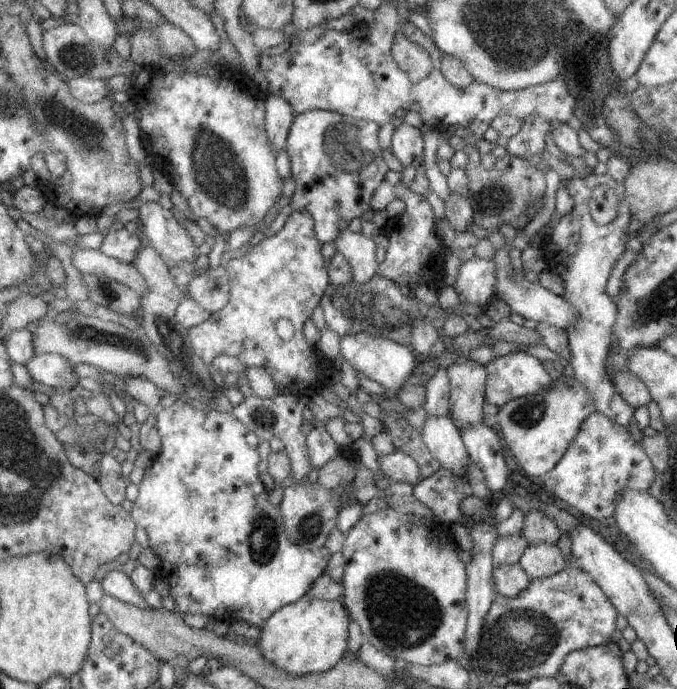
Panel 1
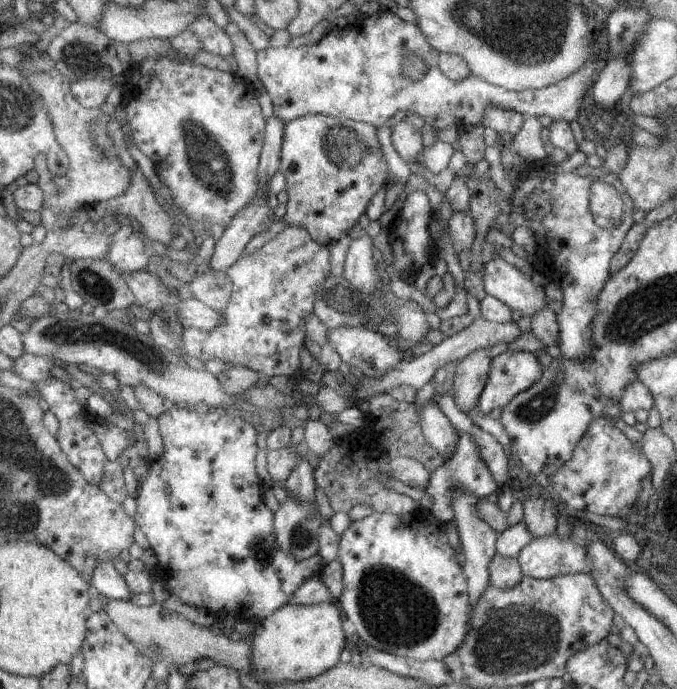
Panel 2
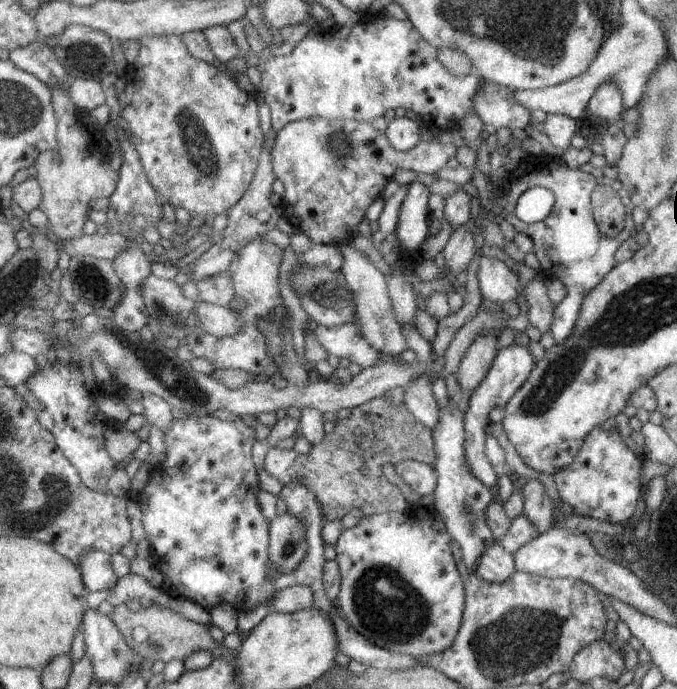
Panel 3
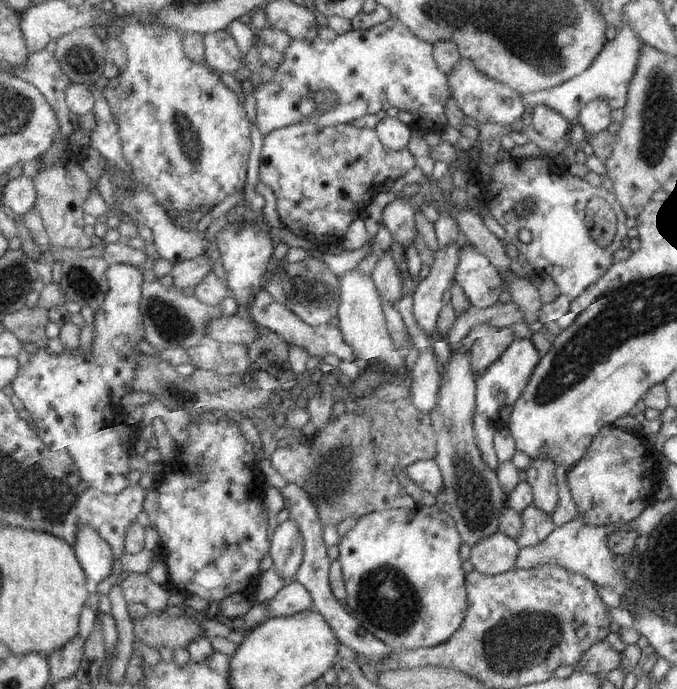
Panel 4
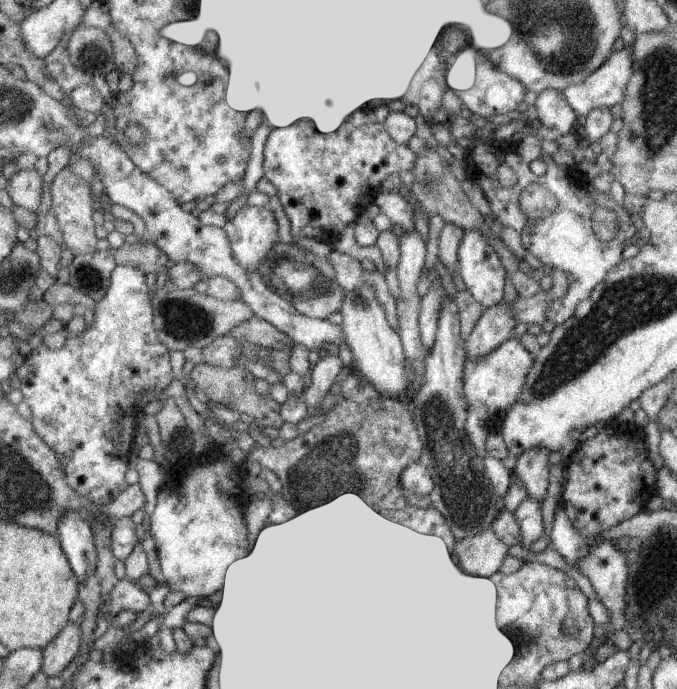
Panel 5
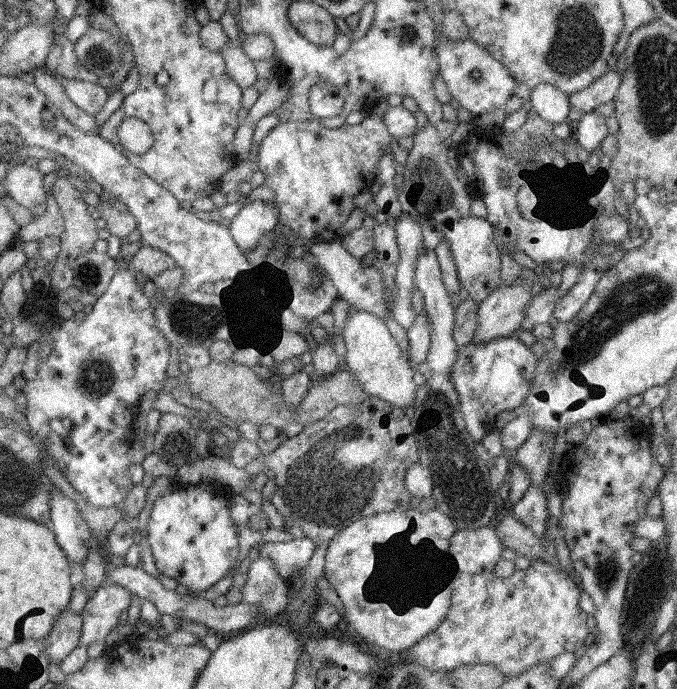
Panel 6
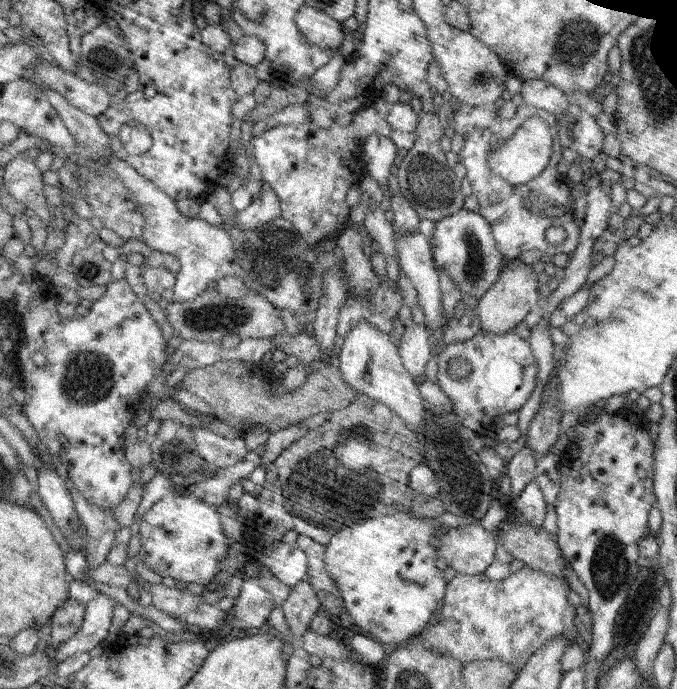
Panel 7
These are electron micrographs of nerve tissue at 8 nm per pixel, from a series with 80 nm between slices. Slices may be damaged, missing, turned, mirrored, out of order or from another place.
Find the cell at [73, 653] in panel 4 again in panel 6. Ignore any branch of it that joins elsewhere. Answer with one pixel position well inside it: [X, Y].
[67, 628]

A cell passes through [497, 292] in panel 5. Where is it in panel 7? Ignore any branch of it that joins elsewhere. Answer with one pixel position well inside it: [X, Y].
[462, 245]

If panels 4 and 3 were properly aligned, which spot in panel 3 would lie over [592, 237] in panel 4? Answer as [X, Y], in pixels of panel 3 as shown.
[600, 234]

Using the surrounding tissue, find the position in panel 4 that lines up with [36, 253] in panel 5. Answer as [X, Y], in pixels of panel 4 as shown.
[28, 256]

